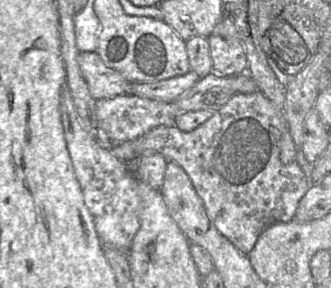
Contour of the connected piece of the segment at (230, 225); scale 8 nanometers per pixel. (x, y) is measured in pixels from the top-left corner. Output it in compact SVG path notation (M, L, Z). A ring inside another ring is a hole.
M257 91L235 94L209 120L190 132L181 131L177 126L160 125L132 141L112 143L108 149L129 166L148 153L159 153L178 164L202 199L210 221L241 253L248 256L266 228L294 220L299 202L309 190L306 176L297 161L284 165L280 160L280 141L286 126L284 112Z

